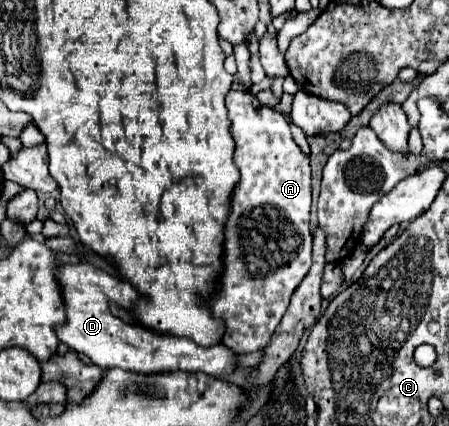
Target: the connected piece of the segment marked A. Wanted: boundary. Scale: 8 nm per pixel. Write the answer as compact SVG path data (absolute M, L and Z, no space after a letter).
M229 90L225 106L231 120L231 136L235 140L233 162L239 168L239 182L233 190L229 214L225 222L223 242L223 270L217 280L217 292L209 296L209 310L213 318L223 318L223 344L237 354L263 350L281 322L291 294L311 268L311 166L309 156L291 138L287 120L277 110L259 104L259 100L245 90Z

